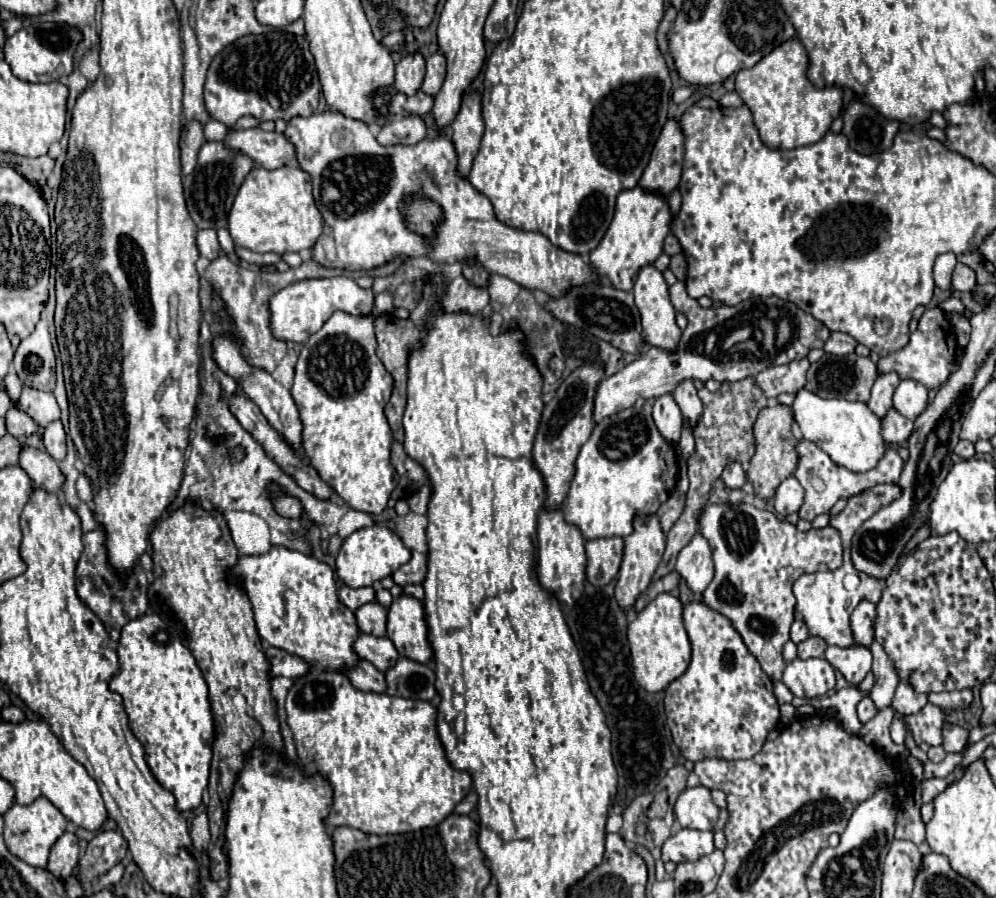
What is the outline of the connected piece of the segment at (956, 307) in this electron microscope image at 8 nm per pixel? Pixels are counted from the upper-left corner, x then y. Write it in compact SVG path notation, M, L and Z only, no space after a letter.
M951 296L948 300L940 303L938 306L946 313L962 313L965 310L963 303L953 296Z

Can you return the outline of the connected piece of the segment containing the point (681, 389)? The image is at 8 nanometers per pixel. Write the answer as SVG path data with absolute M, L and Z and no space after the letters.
M681 380L671 394L677 406L681 408L683 418L689 420L691 426L695 426L699 420L699 412L701 412L701 400L697 396L697 388L693 386L693 380Z

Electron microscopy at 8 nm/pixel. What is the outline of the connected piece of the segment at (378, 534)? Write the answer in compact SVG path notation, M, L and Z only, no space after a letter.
M375 524L369 528L361 528L343 540L337 554L337 576L351 588L365 588L377 580L383 580L385 576L391 576L399 566L407 564L409 558L411 552L405 548L401 538L387 526Z

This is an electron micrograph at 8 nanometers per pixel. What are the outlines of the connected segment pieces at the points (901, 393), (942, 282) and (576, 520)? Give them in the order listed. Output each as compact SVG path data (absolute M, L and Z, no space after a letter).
M901 380L893 394L893 406L905 418L915 420L927 406L927 388L915 380Z
M945 252L935 260L935 284L941 290L949 290L951 288L951 272L955 268L955 254L953 252Z
M645 404L627 408L619 416L609 416L593 428L591 438L581 448L575 462L575 476L569 486L563 514L567 524L577 526L585 540L603 536L629 536L637 512L655 514L671 496L677 484L677 454L665 442Z

